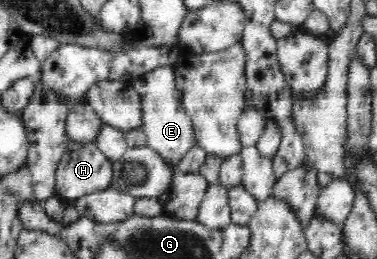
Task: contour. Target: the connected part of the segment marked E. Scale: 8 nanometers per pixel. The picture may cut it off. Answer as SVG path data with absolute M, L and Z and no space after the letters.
M162 66L141 78L130 82L141 97L143 111L142 129L147 137L147 145L153 149L170 167L177 167L185 153L196 145L192 120L185 112L182 94L176 87L176 76L172 67Z

